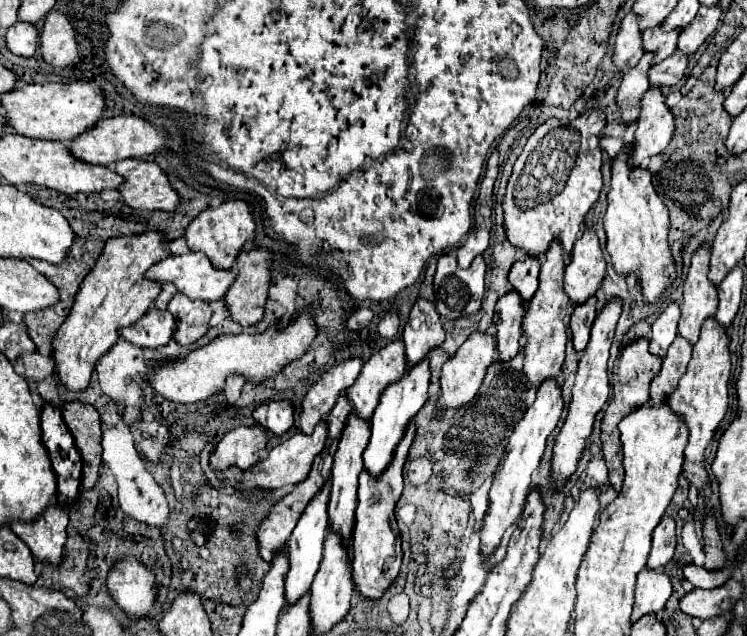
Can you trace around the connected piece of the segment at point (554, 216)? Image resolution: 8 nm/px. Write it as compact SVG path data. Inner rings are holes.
M602 111L580 115L570 123L550 117L530 137L514 163L512 177L504 195L504 227L508 241L528 255L540 255L556 237L562 239L566 253L578 237L580 223L596 203L602 189L602 149L598 133L606 127Z

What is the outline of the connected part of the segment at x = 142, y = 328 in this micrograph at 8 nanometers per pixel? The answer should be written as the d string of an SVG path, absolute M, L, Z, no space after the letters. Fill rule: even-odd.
M152 307L140 321L120 331L120 337L138 347L158 349L168 345L174 333L176 333L176 319L172 319L172 313Z

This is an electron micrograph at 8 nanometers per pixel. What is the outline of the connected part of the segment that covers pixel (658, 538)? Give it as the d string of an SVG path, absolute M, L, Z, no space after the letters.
M664 515L656 531L652 533L652 551L646 567L650 569L664 567L672 559L674 549L676 549L676 521L670 515Z

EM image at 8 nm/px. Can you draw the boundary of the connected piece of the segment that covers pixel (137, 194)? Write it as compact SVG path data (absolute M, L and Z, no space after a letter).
M124 159L112 165L112 169L124 177L118 191L122 193L124 203L132 209L176 211L180 205L180 195L156 161Z

